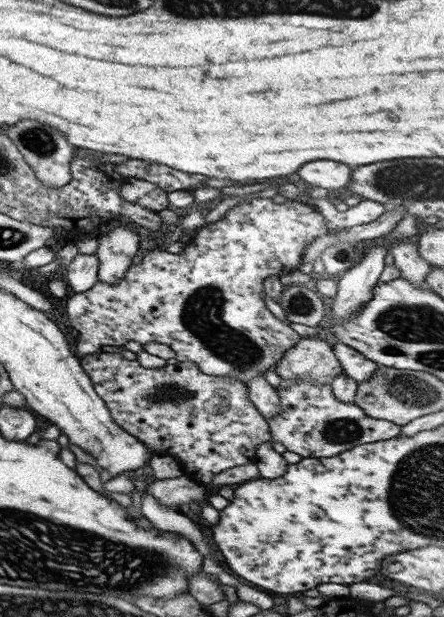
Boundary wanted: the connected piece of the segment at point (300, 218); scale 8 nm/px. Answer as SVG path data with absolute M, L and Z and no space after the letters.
M251 198L245 199L242 202L236 203L235 206L226 210L221 219L207 223L200 228L196 228L193 232L192 238L185 244L185 249L178 254L167 253L163 248L159 247L146 253L142 257L142 262L138 265L133 264L125 272L125 275L118 281L118 283L104 284L100 281L96 281L93 287L82 291L82 293L71 294L66 301L66 321L72 329L78 331L78 340L76 341L76 350L74 355L76 357L85 356L93 351L100 351L99 347L102 345L113 345L121 347L125 341L136 341L140 345L144 343L158 342L167 345L175 353L175 359L178 362L194 362L194 365L198 367L203 375L210 376L227 376L234 379L236 382L244 385L248 384L252 379L259 376L264 376L266 371L274 370L276 362L282 359L284 351L288 351L290 347L294 347L296 342L301 338L287 323L282 323L276 319L272 313L264 306L261 295L263 292L262 282L264 278L268 278L273 274L280 276L281 274L298 270L299 259L301 258L302 249L312 240L325 235L329 231L324 227L324 217L320 215L316 207L312 207L305 201L298 199L290 199L284 203L274 203L268 198Z

